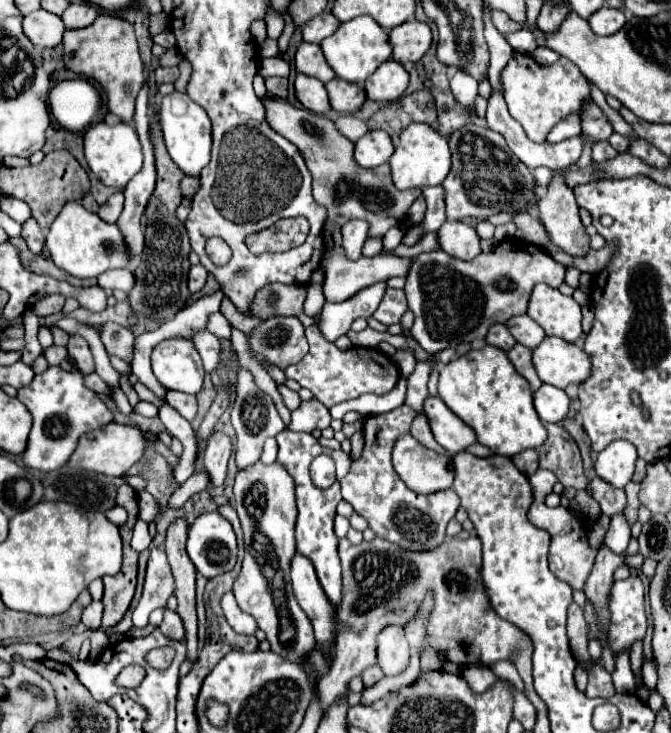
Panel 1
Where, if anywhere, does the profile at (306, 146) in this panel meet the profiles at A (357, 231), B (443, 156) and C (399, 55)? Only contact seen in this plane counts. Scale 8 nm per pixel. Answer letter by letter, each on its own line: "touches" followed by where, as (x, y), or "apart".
A: touches (362, 220)
B: touches (394, 183)
C: apart

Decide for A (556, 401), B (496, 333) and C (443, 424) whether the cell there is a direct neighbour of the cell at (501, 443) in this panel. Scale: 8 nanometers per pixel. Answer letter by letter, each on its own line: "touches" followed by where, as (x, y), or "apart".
A: touches (536, 410)
B: touches (494, 346)
C: touches (458, 416)

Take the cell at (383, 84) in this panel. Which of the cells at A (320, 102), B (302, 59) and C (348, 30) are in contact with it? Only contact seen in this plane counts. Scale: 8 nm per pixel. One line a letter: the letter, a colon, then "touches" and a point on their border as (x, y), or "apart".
A: apart
B: apart
C: touches (375, 70)

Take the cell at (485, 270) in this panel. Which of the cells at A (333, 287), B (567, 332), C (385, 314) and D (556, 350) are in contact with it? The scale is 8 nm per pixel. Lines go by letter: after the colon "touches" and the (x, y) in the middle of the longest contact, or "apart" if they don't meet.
A: touches (409, 268)
B: touches (532, 291)
C: touches (406, 298)
D: apart

